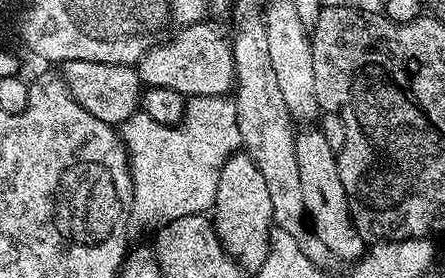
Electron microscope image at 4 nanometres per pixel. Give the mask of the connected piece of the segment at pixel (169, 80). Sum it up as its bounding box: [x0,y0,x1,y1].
[135,20,236,99]

